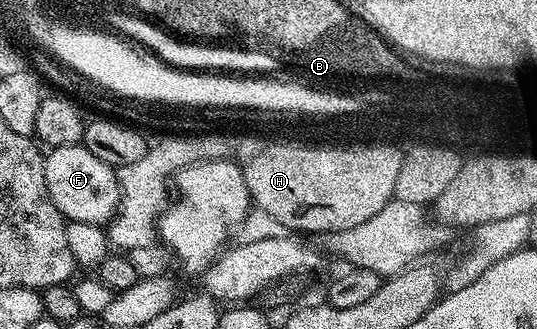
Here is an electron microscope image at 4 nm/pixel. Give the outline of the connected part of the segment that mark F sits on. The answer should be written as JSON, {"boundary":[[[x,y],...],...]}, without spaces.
{"boundary":[[[83,143],[49,149],[44,156],[44,182],[47,197],[56,206],[58,215],[67,221],[106,226],[118,213],[120,186],[115,165],[100,162]]]}

